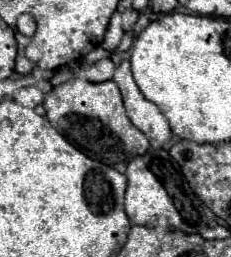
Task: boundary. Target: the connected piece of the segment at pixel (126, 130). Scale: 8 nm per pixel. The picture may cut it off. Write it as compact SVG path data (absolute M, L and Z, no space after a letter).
M73 78L69 82L55 86L45 96L43 106L45 106L45 118L59 130L63 138L67 138L85 156L91 156L93 160L103 162L119 172L125 172L123 168L135 156L151 148L149 136L139 132L139 128L131 124L123 108L121 92L113 80L93 84L93 82L87 82L85 78Z

